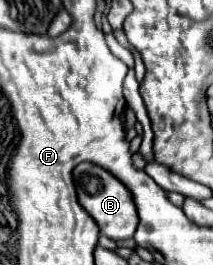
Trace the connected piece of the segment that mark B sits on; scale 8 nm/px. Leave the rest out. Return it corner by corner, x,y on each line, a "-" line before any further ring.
83,162
83,164
75,166
73,182
75,182
79,204
97,222
99,234
103,234
111,240
129,240
129,238
133,238
139,218
137,218
137,208
133,204
133,198
131,198
131,194
125,186
121,186
103,168
99,168
95,164
89,164
89,162

